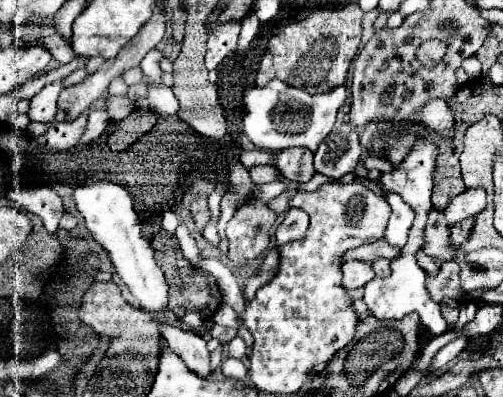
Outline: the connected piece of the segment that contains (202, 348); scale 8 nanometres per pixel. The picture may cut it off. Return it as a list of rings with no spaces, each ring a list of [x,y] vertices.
[[[161,326],[159,332],[189,370],[193,370],[197,376],[203,376],[203,378],[211,376],[213,370],[211,370],[207,342],[197,332],[181,330],[175,326]]]

